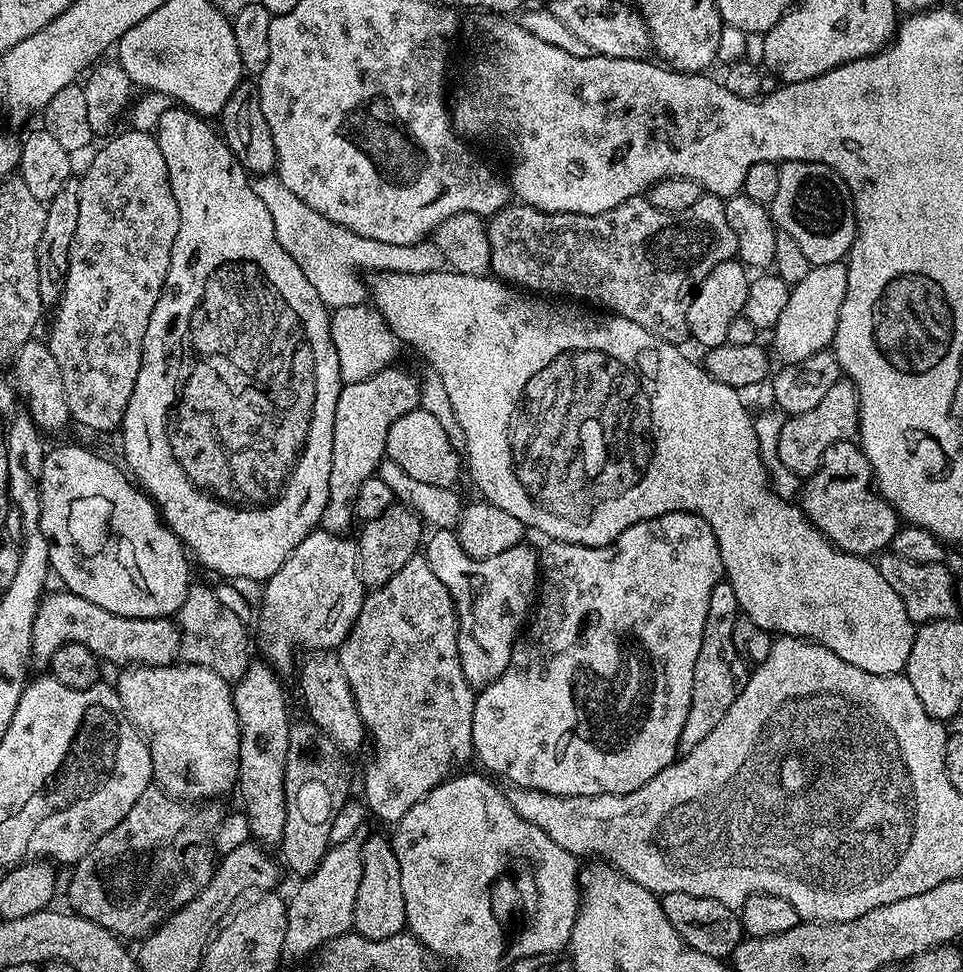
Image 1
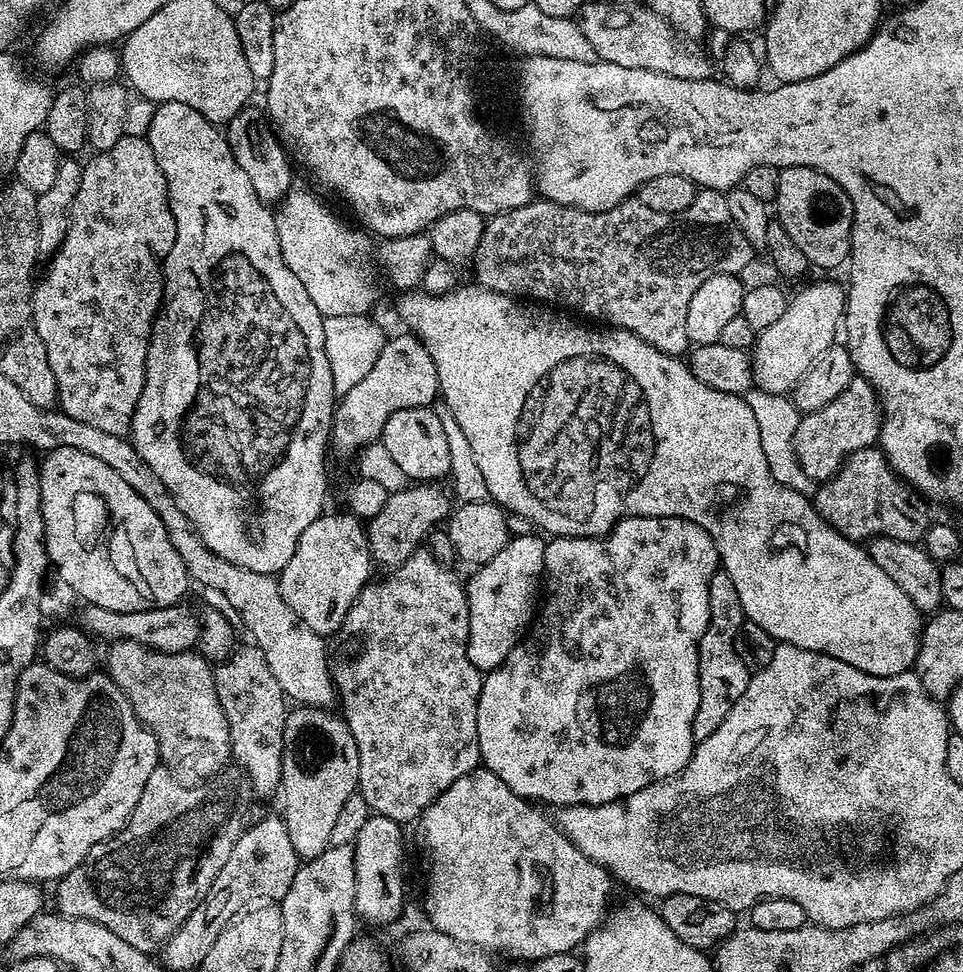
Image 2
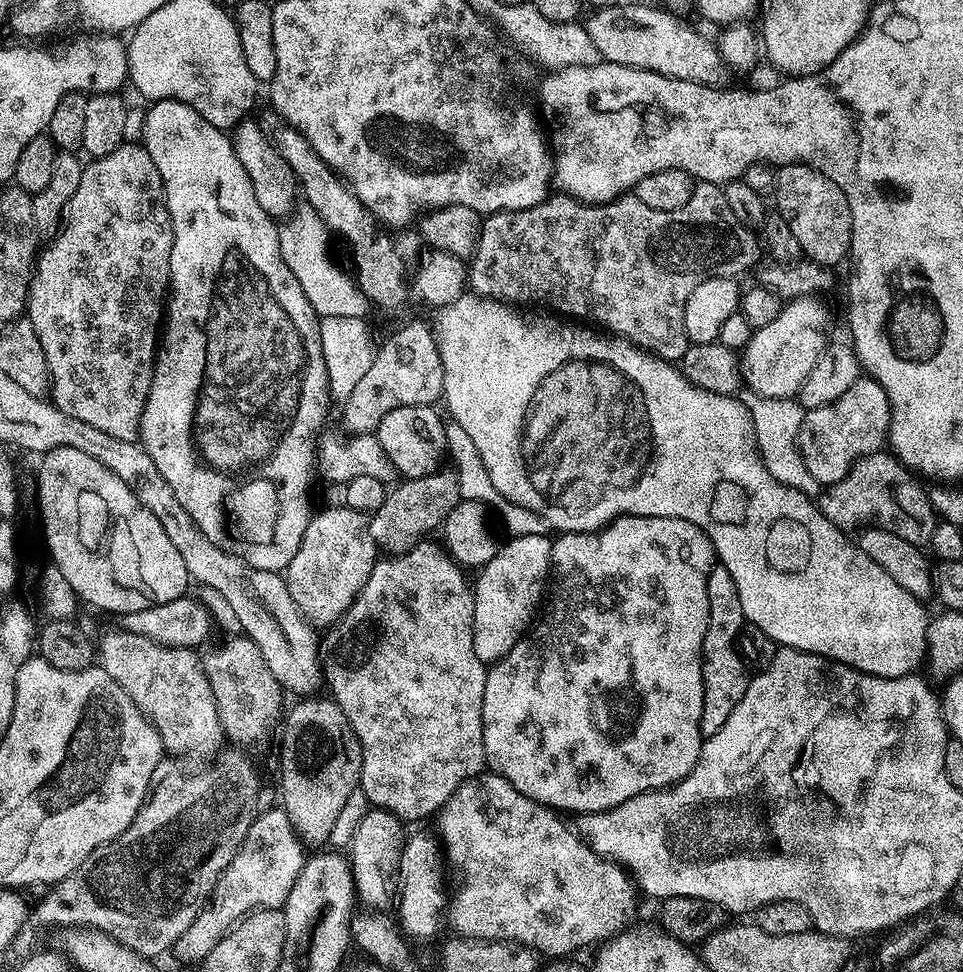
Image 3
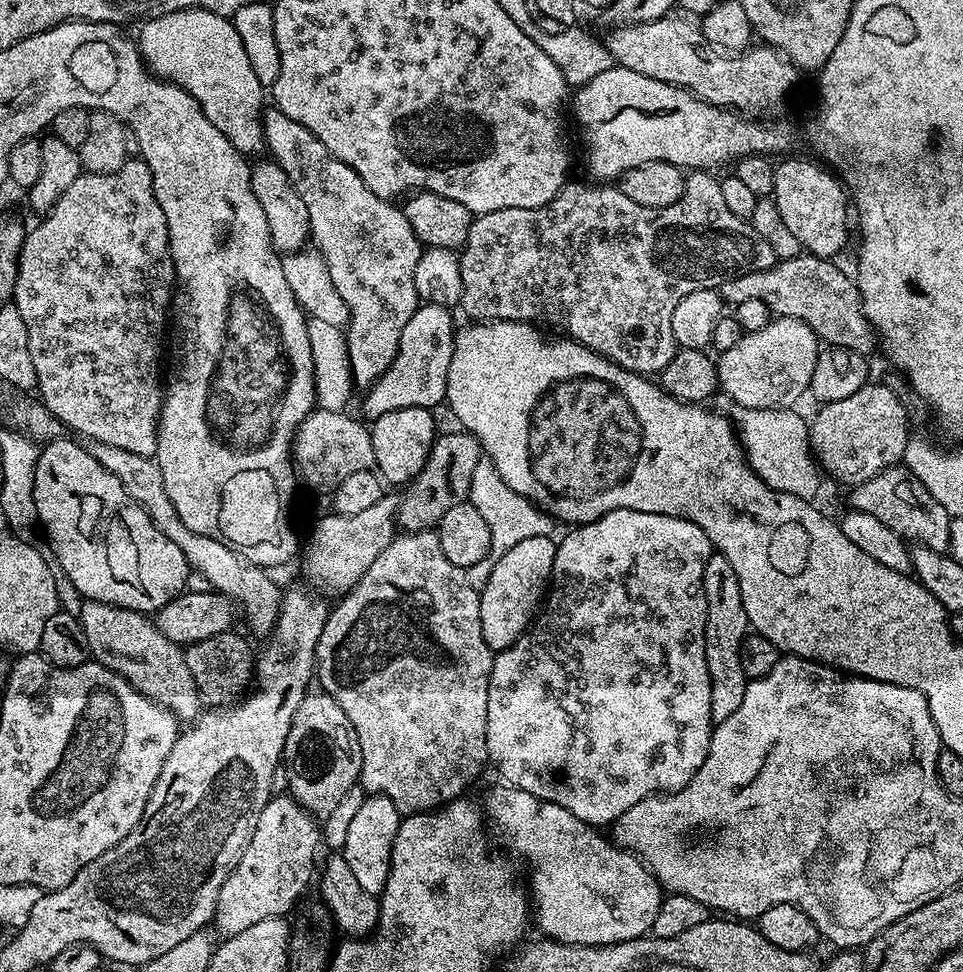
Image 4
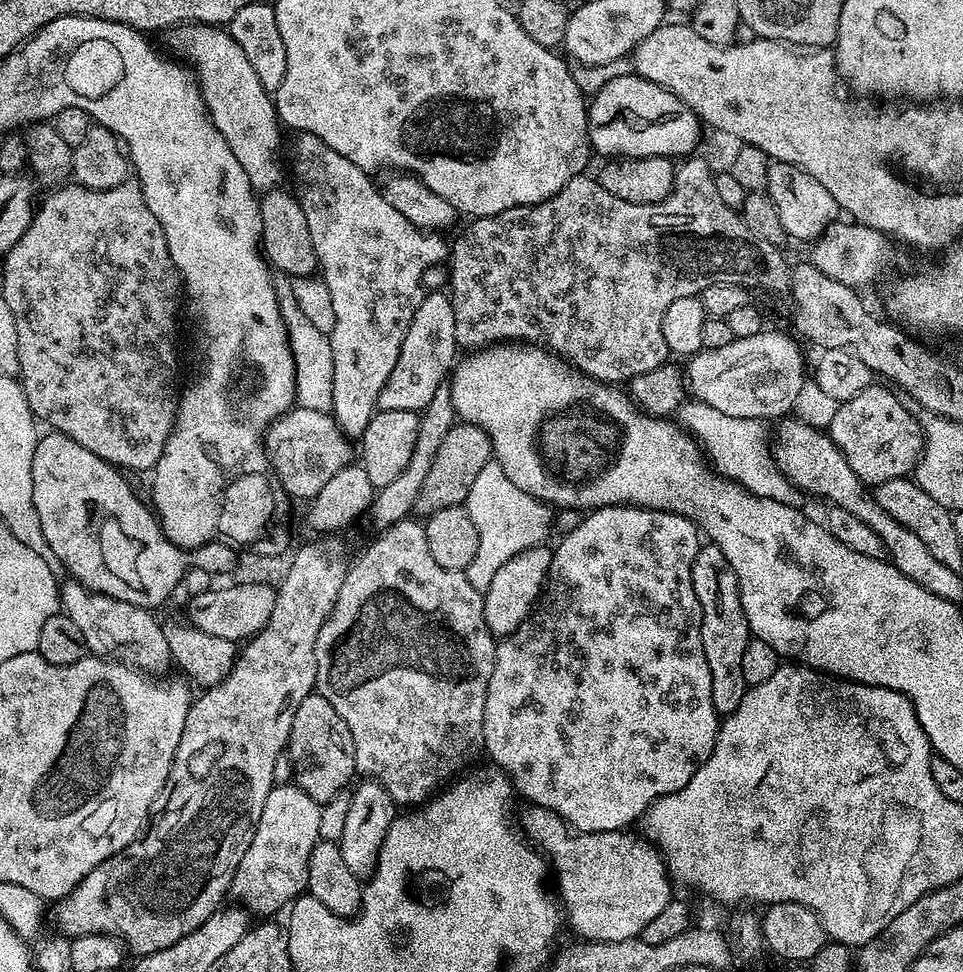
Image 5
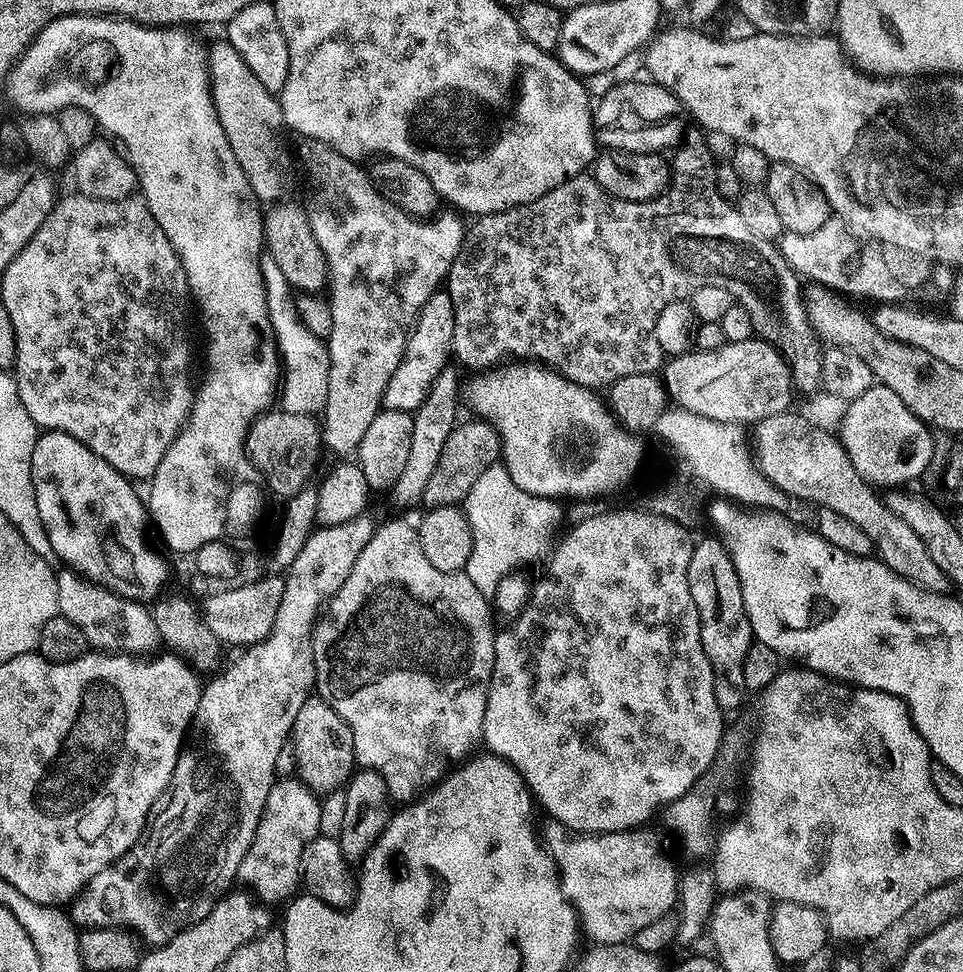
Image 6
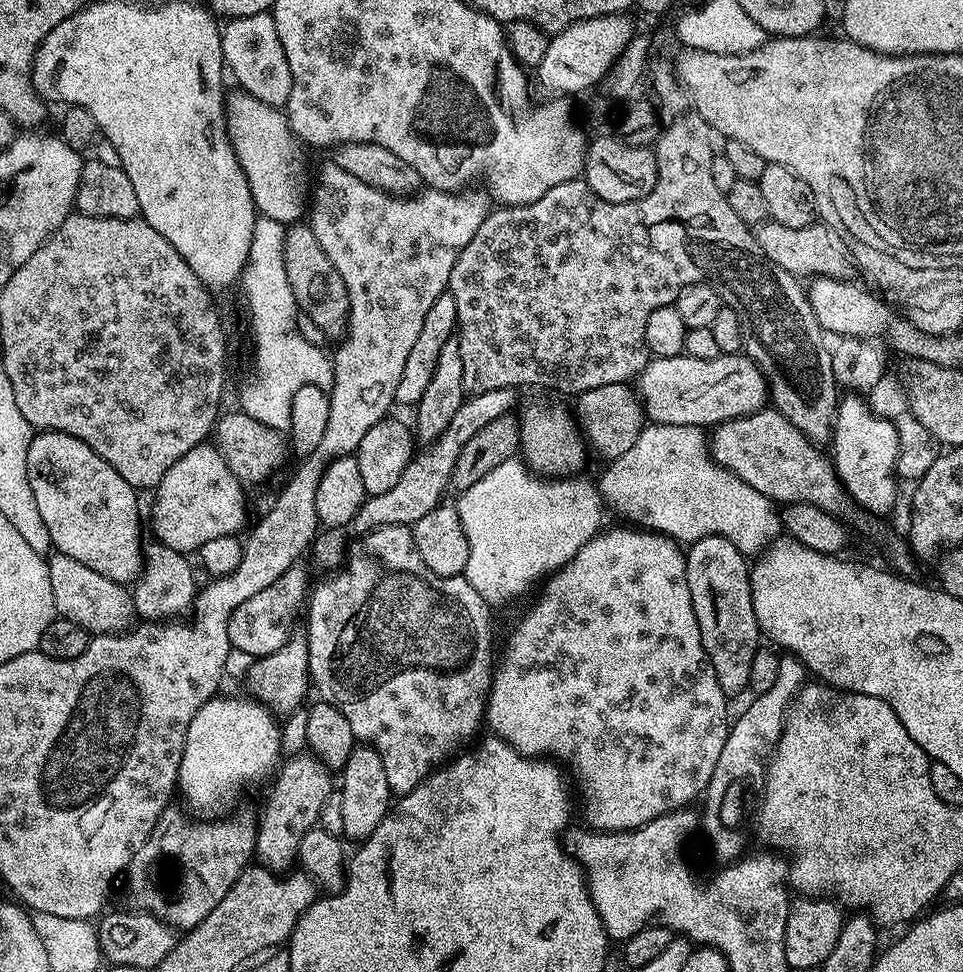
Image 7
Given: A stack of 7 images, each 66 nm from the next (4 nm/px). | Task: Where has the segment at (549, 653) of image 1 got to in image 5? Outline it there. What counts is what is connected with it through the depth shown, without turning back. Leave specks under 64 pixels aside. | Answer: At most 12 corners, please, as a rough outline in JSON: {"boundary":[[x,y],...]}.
{"boundary":[[589,511],[483,751],[578,832],[710,758],[685,516]]}

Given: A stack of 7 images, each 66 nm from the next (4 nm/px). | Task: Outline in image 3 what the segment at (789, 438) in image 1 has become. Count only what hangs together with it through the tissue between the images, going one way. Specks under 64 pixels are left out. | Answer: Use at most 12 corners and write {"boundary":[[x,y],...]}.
{"boundary":[[861,378],[805,411],[806,470],[827,486],[889,443],[892,407]]}

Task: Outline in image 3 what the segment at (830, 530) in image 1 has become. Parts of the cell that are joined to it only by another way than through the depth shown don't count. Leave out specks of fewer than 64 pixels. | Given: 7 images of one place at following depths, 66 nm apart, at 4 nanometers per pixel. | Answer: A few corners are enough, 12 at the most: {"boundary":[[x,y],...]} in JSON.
{"boundary":[[881,450],[819,493],[839,528],[931,545],[938,512],[913,469]]}

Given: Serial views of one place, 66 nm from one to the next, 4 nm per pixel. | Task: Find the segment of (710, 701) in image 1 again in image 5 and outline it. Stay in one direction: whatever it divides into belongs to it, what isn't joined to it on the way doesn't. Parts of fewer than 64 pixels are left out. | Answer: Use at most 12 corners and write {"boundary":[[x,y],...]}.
{"boundary":[[716,544],[694,558],[702,650],[717,714],[750,687],[750,633],[734,566]]}

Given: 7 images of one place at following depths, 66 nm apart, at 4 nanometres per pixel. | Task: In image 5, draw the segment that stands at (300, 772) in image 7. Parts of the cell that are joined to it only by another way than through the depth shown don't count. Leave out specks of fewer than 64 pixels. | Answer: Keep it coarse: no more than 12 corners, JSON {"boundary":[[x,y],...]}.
{"boundary":[[272,787],[231,895],[272,918],[307,889],[321,805]]}

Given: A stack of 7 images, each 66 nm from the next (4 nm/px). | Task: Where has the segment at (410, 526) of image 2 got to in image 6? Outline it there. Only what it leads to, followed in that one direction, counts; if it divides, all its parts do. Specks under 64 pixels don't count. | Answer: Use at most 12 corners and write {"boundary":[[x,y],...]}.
{"boundary":[[483,418],[452,431],[426,482],[428,508],[463,505],[501,459]]}

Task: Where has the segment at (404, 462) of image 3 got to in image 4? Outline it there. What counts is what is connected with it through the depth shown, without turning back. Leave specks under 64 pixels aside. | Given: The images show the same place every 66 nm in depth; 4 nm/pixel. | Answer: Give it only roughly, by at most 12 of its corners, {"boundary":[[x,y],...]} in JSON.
{"boundary":[[426,408],[371,421],[375,471],[407,486],[438,435]]}

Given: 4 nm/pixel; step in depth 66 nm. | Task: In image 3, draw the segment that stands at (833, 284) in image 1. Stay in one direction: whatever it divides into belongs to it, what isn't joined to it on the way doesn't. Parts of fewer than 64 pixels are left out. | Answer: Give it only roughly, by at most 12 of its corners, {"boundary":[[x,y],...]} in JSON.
{"boundary":[[814,298],[755,329],[738,365],[747,391],[787,400],[826,347]]}

